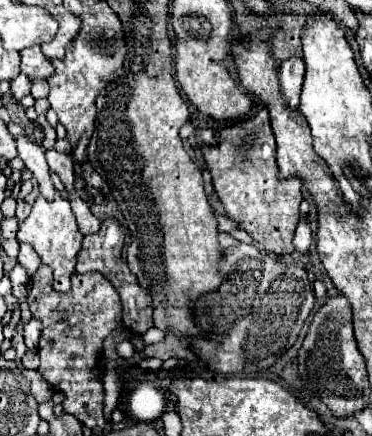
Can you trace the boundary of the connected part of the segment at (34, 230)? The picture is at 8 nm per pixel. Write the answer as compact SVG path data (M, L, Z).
M56 190L54 200L46 200L42 196L36 198L28 218L24 222L20 222L18 240L28 242L28 244L34 246L34 250L38 252L42 262L46 266L50 266L52 272L54 272L54 288L60 290L60 292L68 292L70 290L70 276L74 274L76 256L82 248L84 234L80 232L78 224L76 224L76 216L70 208L70 202L62 196L62 192Z

